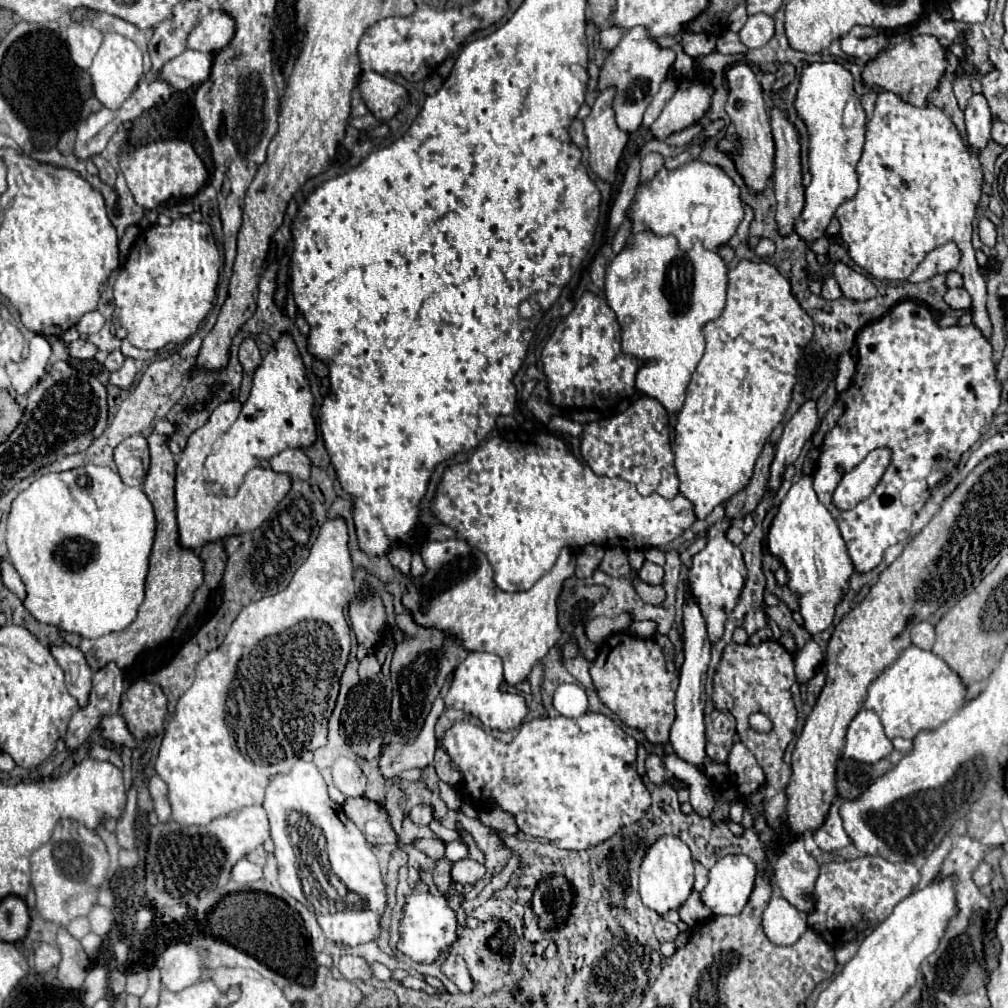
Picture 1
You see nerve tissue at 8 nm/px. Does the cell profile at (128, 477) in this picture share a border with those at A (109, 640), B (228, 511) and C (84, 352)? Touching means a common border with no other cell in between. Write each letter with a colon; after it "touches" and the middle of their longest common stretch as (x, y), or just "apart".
A: touches (149, 461)
B: apart
C: apart

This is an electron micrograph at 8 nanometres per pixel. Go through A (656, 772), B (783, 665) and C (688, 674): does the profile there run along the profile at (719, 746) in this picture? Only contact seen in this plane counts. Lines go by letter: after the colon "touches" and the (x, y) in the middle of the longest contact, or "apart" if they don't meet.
A: apart
B: touches (732, 715)
C: touches (705, 745)

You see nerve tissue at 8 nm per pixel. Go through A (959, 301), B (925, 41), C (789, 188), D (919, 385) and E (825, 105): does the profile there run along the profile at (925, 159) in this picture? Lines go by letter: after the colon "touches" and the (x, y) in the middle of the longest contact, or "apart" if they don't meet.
A: touches (969, 295)
B: touches (901, 99)
C: apart
D: touches (980, 332)
E: touches (855, 169)

